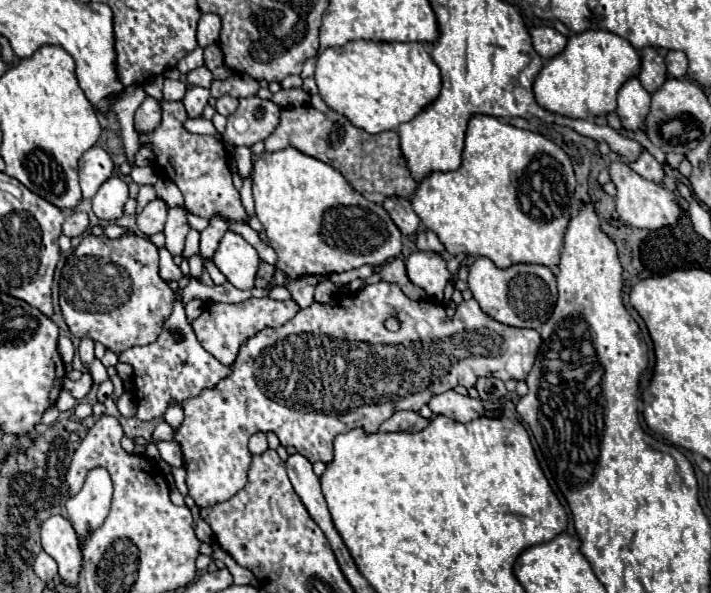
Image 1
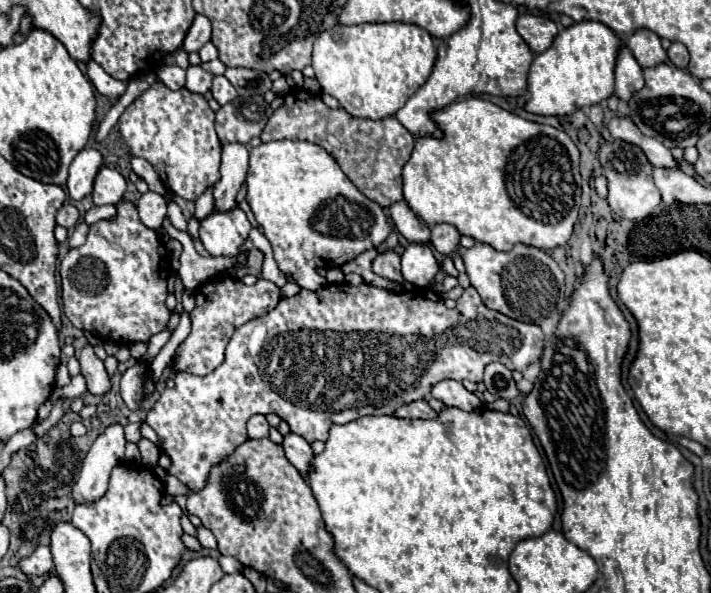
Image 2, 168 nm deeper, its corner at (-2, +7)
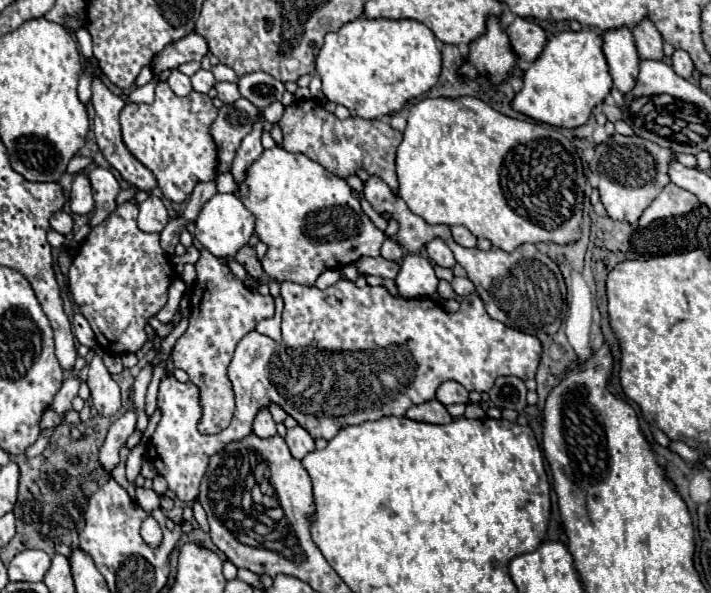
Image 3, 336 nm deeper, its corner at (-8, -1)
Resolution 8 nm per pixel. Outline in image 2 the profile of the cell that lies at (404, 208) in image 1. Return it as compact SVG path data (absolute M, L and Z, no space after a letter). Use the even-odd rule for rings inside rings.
M401 200L401 202L395 202L391 208L389 208L389 214L395 222L395 228L409 240L409 242L417 242L417 244L427 244L431 240L431 232L429 228L421 224L421 220L411 212L411 208Z

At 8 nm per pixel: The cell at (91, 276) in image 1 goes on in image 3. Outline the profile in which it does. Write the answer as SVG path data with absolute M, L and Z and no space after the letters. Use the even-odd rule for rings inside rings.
M123 202L117 206L109 218L93 226L85 242L81 244L73 264L69 268L69 288L73 302L79 306L81 316L91 324L97 346L111 354L139 352L147 344L145 326L153 314L157 314L167 304L167 288L175 278L175 270L169 258L159 246L159 234L147 234L137 226L137 206Z

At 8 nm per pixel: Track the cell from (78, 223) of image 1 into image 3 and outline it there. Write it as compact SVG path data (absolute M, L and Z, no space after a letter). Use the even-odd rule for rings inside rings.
M59 210L59 212L55 212L55 214L51 216L51 228L53 228L55 232L63 234L63 236L71 234L71 232L73 232L73 226L75 226L75 222L73 222L71 214L67 214L67 212L63 212L63 210Z

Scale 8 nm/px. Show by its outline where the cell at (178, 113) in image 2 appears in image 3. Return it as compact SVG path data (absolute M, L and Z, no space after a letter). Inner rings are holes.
M159 82L155 88L155 100L151 104L127 104L121 112L121 132L123 132L123 142L129 148L129 152L143 164L147 166L161 188L161 194L171 200L171 202L185 202L193 188L199 182L211 182L215 180L217 174L217 146L211 136L211 124L217 118L217 108L213 106L211 98L207 94L191 92L183 98L175 96L167 82Z

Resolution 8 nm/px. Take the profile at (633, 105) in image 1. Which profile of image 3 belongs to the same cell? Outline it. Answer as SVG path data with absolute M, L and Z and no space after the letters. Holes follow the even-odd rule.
M629 28L607 30L603 34L603 52L615 88L621 94L631 92L639 74L639 56L631 30Z

